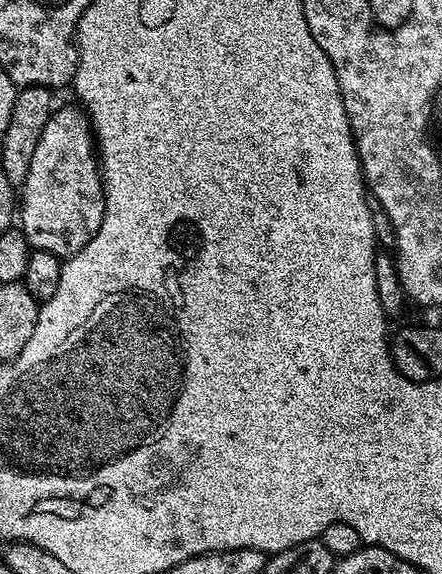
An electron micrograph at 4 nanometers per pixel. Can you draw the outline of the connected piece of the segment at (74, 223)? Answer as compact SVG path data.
M79 106L60 107L53 110L42 137L30 160L30 173L22 185L22 202L18 207L18 226L28 243L37 251L54 253L61 261L78 253L98 233L104 216L104 180L100 177L100 160L92 120Z

